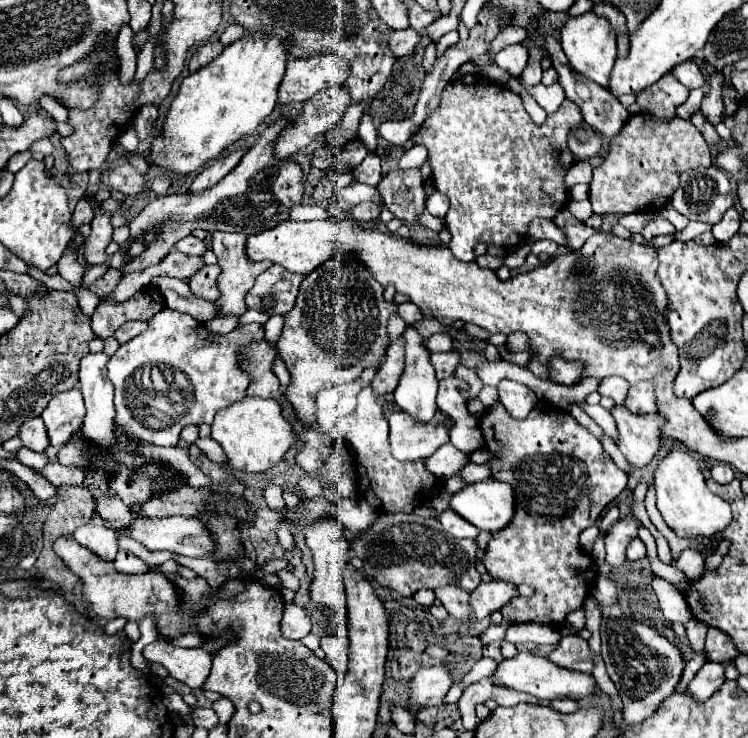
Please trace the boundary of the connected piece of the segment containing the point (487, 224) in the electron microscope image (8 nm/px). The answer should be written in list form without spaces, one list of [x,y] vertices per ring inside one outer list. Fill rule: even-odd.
[[[460,76],[452,80],[444,92],[436,112],[432,112],[420,130],[414,134],[414,144],[428,148],[432,162],[432,178],[436,188],[450,198],[450,210],[446,214],[446,226],[452,234],[448,248],[460,260],[474,260],[474,246],[478,242],[526,242],[528,224],[532,218],[554,218],[568,202],[568,190],[562,180],[566,170],[574,164],[574,156],[566,150],[566,136],[574,124],[582,122],[578,106],[564,100],[560,110],[546,118],[542,126],[534,126],[528,112],[522,106],[518,94],[506,86],[486,82],[482,76]]]

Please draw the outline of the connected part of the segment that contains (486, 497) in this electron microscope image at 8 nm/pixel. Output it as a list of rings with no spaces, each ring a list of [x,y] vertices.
[[[492,478],[466,484],[452,496],[450,508],[478,530],[502,530],[512,520],[512,486]]]

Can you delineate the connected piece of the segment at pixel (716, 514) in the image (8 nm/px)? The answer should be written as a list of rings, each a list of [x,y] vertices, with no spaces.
[[[672,448],[660,460],[660,464],[654,472],[654,486],[656,486],[658,510],[664,518],[664,522],[680,538],[720,534],[728,526],[728,522],[732,520],[730,504],[708,490],[708,486],[704,482],[704,474],[700,470],[700,464],[688,450]]]

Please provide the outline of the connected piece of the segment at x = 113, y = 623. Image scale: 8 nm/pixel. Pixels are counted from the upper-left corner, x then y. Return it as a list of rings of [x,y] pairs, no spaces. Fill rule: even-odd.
[[[112,618],[112,620],[108,620],[104,626],[102,626],[102,630],[104,630],[104,634],[116,634],[116,632],[122,632],[124,630],[124,626],[126,626],[126,618]]]

